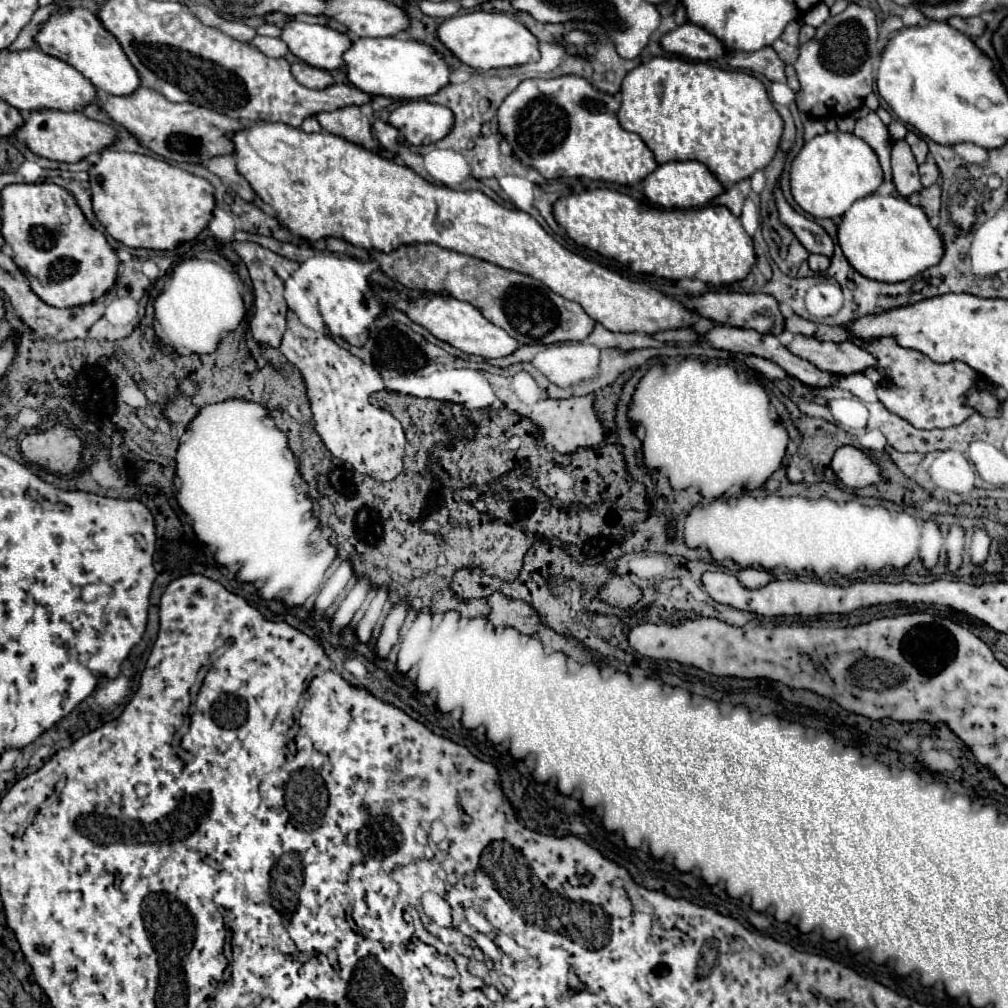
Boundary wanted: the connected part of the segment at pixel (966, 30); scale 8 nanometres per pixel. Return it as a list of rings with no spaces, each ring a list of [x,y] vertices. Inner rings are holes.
[[[953,16],[953,18],[947,20],[947,24],[953,26],[955,30],[963,32],[969,38],[981,36],[983,30],[985,30],[985,22],[981,18],[961,18],[961,16]]]

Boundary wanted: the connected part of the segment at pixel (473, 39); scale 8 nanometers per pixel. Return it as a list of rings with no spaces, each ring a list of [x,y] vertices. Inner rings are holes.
[[[473,10],[473,12],[457,14],[437,26],[437,36],[447,50],[451,50],[463,64],[475,70],[517,66],[539,60],[537,38],[521,22],[513,20],[505,12]]]

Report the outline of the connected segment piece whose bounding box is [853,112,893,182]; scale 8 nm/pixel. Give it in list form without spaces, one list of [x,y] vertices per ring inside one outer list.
[[[871,112],[865,118],[859,118],[853,130],[855,136],[859,136],[861,140],[865,140],[873,152],[879,158],[879,164],[883,168],[883,180],[889,182],[893,178],[891,174],[891,148],[893,148],[893,138],[887,130],[887,126],[879,120],[879,116],[875,112]]]

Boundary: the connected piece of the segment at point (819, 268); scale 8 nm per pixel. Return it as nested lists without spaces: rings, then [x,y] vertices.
[[[811,254],[809,256],[809,268],[813,270],[813,272],[817,272],[817,274],[821,274],[821,272],[825,272],[827,268],[829,268],[829,258],[827,256],[821,256],[821,254]]]

